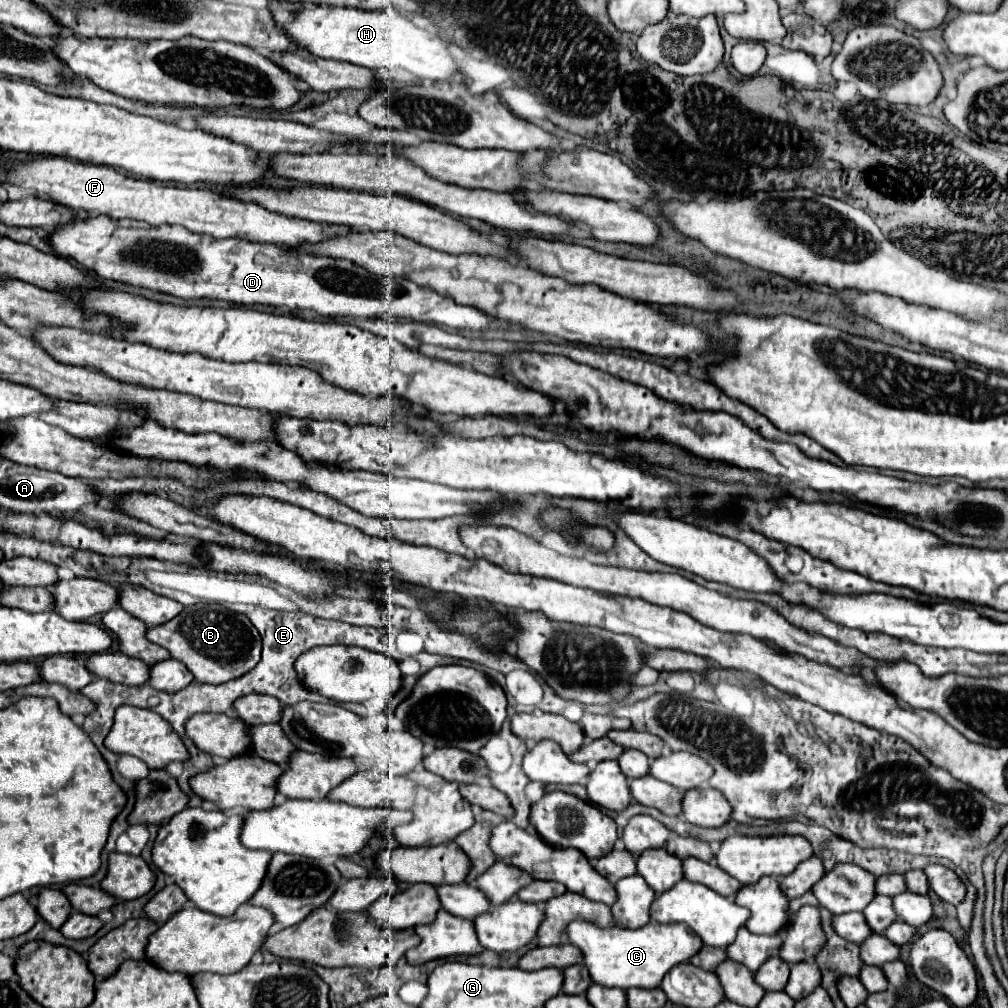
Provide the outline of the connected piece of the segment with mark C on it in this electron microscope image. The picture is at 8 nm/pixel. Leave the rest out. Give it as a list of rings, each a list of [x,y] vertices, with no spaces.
[[[576,920],[568,924],[566,940],[584,952],[584,964],[590,970],[590,976],[596,984],[622,990],[658,988],[670,968],[688,962],[704,946],[702,938],[684,924],[656,924],[656,922],[650,922],[648,926],[638,930],[628,930],[620,926],[600,928],[596,924]]]

